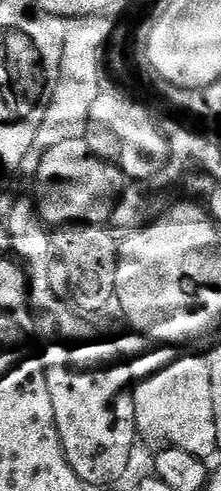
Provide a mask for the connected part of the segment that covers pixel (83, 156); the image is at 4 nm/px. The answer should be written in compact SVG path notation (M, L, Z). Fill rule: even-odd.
M87 137L78 140L65 140L54 148L43 151L39 155L40 163L36 166L35 206L41 220L52 228L63 228L69 224L87 224L98 226L107 223L112 217L116 201L124 193L126 175L115 162L107 162L92 151Z

